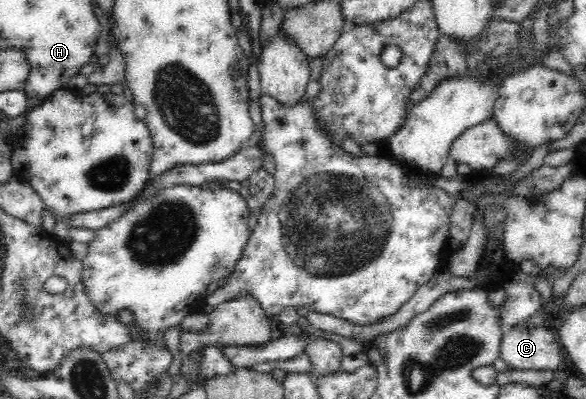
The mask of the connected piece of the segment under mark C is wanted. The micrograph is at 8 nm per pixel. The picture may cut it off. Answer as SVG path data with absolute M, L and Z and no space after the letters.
M547 326L507 327L499 339L499 357L513 369L555 371L560 365L560 346L555 331Z

